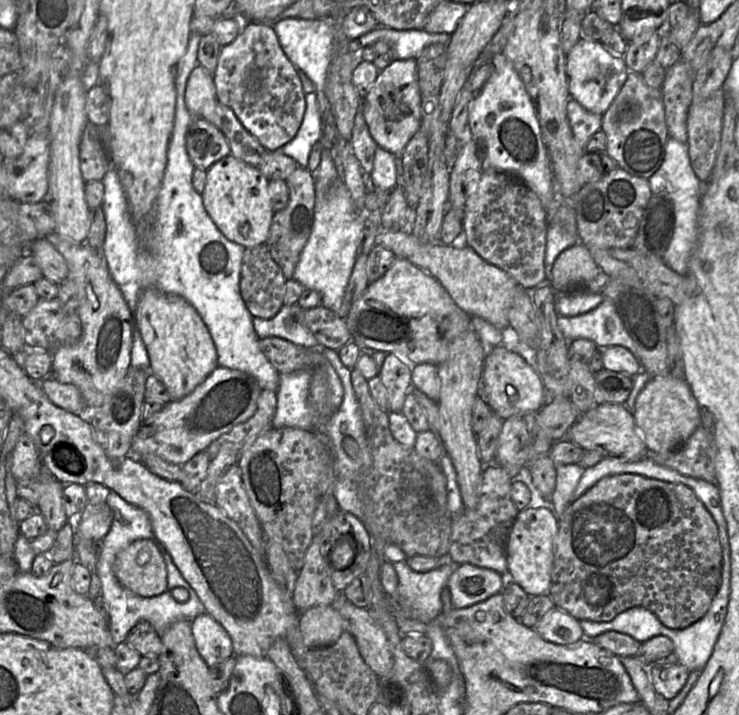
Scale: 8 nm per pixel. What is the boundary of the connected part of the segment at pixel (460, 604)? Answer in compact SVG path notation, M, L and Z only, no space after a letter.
M465 563L455 567L447 588L453 607L461 609L502 592L507 581L505 576L494 570Z

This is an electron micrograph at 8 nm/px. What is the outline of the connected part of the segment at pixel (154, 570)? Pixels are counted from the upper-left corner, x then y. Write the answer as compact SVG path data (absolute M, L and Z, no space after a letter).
M139 539L120 551L113 564L119 583L141 597L162 594L167 588L167 569L155 539Z

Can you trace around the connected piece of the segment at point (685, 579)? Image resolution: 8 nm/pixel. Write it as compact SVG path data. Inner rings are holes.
M637 474L612 475L600 479L574 500L558 518L549 595L557 608L569 613L577 620L609 622L630 608L644 607L651 611L664 626L670 629L684 629L701 619L709 609L721 585L722 565L722 546L718 527L692 489L683 484L665 482Z

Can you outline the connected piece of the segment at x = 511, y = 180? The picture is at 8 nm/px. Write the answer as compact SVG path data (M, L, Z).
M485 167L476 189L470 193L464 206L463 228L467 243L485 261L513 277L526 290L533 290L546 280L545 251L547 241L547 213L537 194L519 178Z

